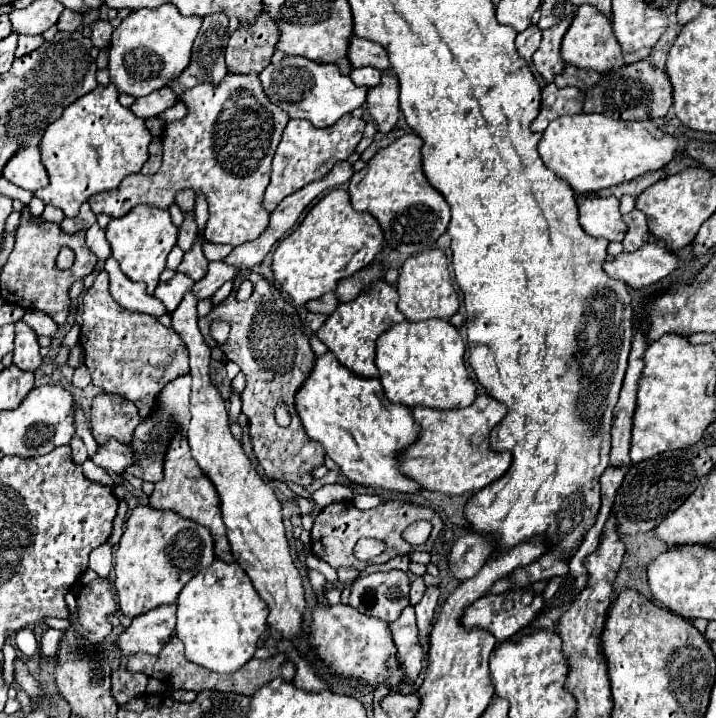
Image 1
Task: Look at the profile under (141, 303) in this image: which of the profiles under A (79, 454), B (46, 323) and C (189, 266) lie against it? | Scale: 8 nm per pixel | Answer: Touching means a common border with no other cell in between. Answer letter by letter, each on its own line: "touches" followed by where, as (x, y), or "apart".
A: apart
B: apart
C: apart

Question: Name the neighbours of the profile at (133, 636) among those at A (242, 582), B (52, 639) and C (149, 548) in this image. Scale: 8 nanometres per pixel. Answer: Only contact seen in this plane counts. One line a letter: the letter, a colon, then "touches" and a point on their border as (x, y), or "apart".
A: touches (176, 616)
B: apart
C: touches (153, 608)

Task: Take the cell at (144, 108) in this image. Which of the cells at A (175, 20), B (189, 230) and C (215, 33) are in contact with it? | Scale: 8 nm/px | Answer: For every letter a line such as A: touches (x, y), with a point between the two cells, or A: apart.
A: touches (151, 92)
B: apart
C: touches (173, 91)

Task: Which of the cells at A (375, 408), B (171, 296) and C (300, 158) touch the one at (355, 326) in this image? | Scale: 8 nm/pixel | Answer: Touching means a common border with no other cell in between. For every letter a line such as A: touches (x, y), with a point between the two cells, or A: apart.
A: touches (348, 368)
B: apart
C: apart

